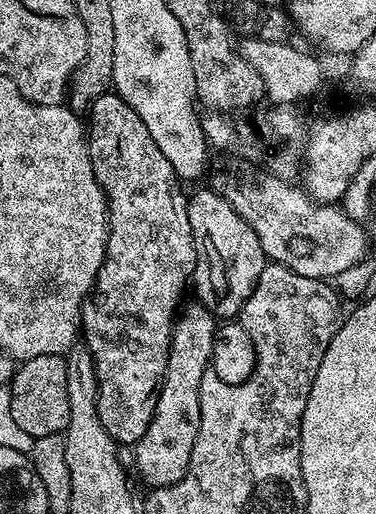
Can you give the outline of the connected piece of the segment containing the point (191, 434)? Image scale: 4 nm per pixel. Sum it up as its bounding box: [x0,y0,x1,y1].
[135,301,219,488]

